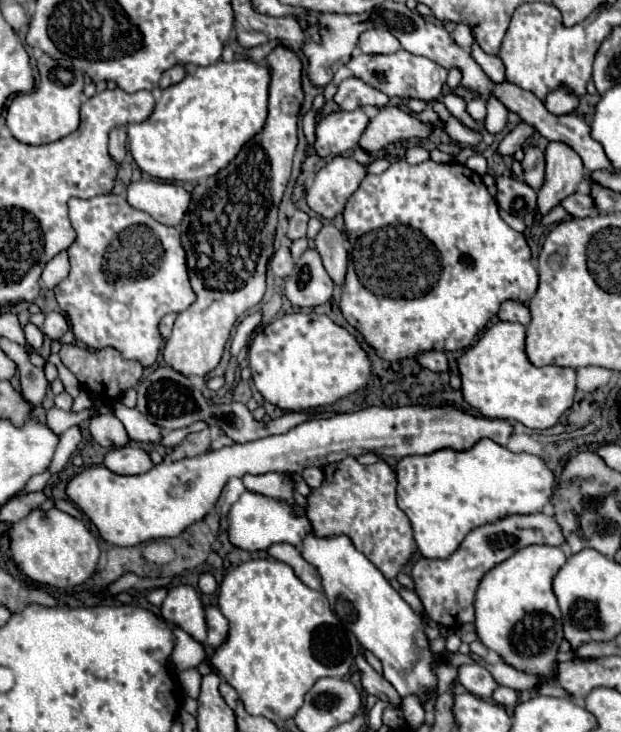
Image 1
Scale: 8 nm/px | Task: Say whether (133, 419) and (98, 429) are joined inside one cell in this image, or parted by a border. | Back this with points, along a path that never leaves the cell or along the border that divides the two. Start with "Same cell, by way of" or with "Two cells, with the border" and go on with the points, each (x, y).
Two cells, with the border (109, 408), (126, 428), (126, 433), (128, 433), (131, 442)

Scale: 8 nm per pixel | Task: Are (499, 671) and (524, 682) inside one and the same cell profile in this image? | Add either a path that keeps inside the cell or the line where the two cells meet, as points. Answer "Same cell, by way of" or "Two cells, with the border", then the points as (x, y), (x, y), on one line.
Same cell, by way of (512, 680)

